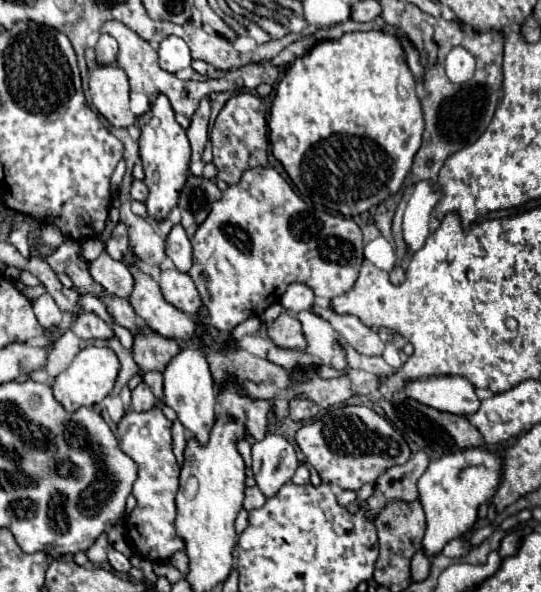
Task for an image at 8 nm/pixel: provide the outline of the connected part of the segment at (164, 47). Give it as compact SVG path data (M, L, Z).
M168 36L160 42L160 50L158 50L158 62L160 68L166 72L176 74L178 70L190 68L192 64L192 56L190 56L190 48L188 44L178 38L178 36Z

